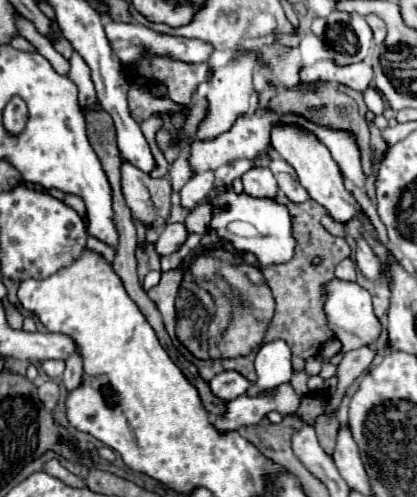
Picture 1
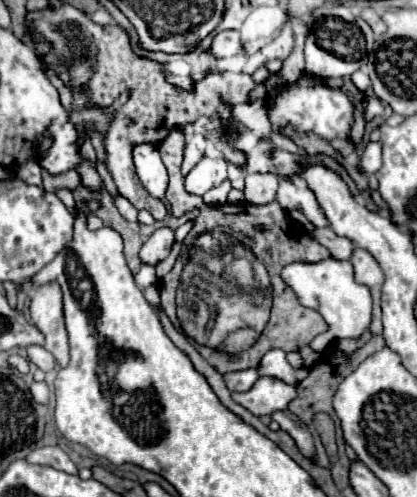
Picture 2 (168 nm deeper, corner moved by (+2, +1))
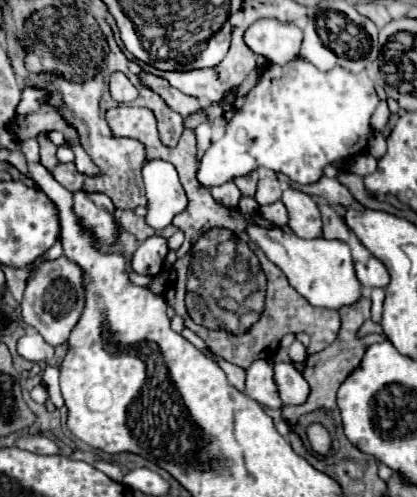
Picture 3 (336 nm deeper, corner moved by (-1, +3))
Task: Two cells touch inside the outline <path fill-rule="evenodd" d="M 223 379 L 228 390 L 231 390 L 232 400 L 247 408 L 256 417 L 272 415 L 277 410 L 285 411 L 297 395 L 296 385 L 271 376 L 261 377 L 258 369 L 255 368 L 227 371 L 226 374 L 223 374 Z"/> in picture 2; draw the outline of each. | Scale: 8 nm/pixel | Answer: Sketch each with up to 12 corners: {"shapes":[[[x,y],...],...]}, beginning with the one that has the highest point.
{"shapes":[[[258,369],[227,371],[228,390],[248,392],[260,379]],[[260,377],[232,400],[256,417],[285,411],[296,385]]]}

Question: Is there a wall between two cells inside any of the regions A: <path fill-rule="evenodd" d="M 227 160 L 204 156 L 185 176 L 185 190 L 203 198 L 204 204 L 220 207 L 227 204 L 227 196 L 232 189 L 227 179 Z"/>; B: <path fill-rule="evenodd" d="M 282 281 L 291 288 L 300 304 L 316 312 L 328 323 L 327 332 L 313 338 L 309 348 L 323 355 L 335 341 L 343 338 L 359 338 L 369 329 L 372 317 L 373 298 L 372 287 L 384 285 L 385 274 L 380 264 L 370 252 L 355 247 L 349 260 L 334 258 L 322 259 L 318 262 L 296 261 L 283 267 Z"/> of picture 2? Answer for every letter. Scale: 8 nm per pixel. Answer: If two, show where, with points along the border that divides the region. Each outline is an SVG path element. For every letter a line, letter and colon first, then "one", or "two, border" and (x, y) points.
A: two, border (227, 179), (208, 189), (201, 196)
B: two, border (349, 259), (353, 276), (370, 289)

